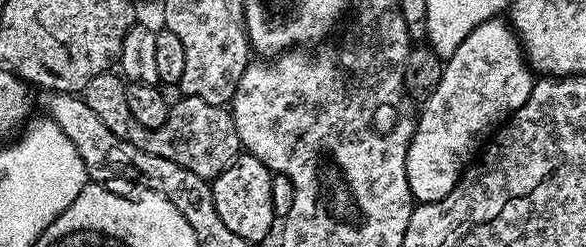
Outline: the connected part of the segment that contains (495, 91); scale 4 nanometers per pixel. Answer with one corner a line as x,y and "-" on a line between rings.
484,21
482,25
475,27
475,31
471,31
471,35
467,35
467,39
463,39
463,43
459,43
459,47
444,62
439,87
435,87
435,91
423,103
422,109
425,110
422,111
421,118
415,121
413,138
407,151
407,179
414,202
438,201
446,197
457,186
462,175
461,161
472,162
482,142
510,113
523,107
523,103
527,103
527,95
531,95
535,80
534,70
523,56
517,34
502,21

